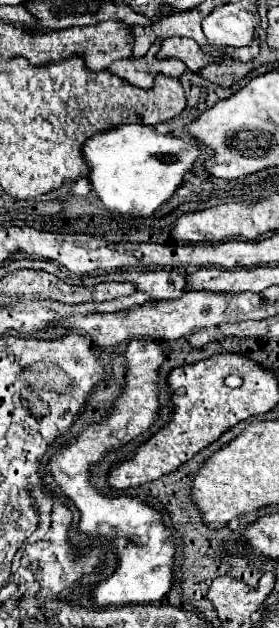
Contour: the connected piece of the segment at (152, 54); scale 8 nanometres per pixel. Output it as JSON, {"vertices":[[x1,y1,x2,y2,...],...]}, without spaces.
{"vertices":[[156,40,156,44,152,44,150,52,146,56,142,56,140,60,136,58,128,58,128,60,118,60,114,62,108,72,124,78,126,82,130,82,132,86,140,86,140,88,152,88,156,74,166,74,172,78,180,78,186,72,186,66,182,60,176,58,168,58,168,60,160,60,156,58,156,52,160,50,162,40]]}

